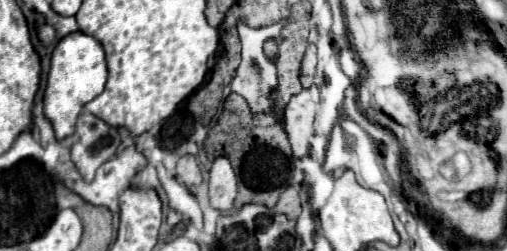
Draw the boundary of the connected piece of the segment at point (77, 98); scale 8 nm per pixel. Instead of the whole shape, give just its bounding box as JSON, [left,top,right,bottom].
[43,31,107,141]

